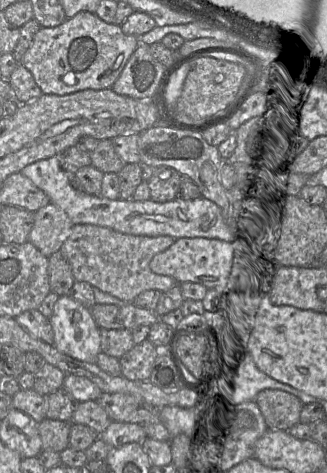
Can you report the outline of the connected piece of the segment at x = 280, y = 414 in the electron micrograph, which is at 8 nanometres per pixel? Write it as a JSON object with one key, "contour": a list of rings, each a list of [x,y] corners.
{"contour":[[[264,389],[256,402],[266,420],[268,429],[289,430],[300,422],[304,403],[296,395],[280,389]]]}

